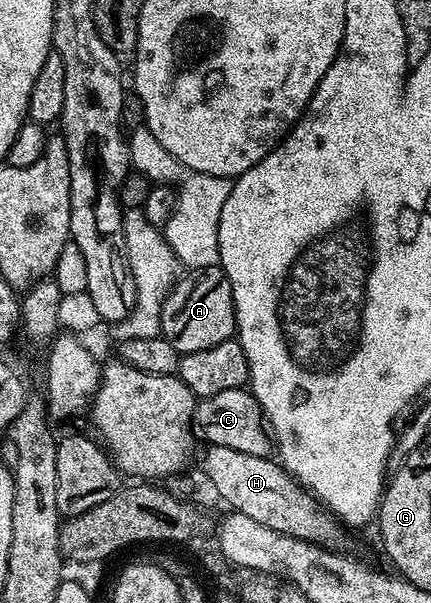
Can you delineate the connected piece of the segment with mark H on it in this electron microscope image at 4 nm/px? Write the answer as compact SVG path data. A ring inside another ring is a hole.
M225 445L208 446L206 450L203 455L203 471L207 474L212 489L228 503L231 511L245 517L253 517L253 521L260 525L269 525L269 529L277 529L277 533L285 533L294 539L304 539L306 543L318 543L328 549L336 546L340 524L326 510L321 509L320 504L287 474L274 458L262 459L249 453L237 453L237 449L229 449Z

